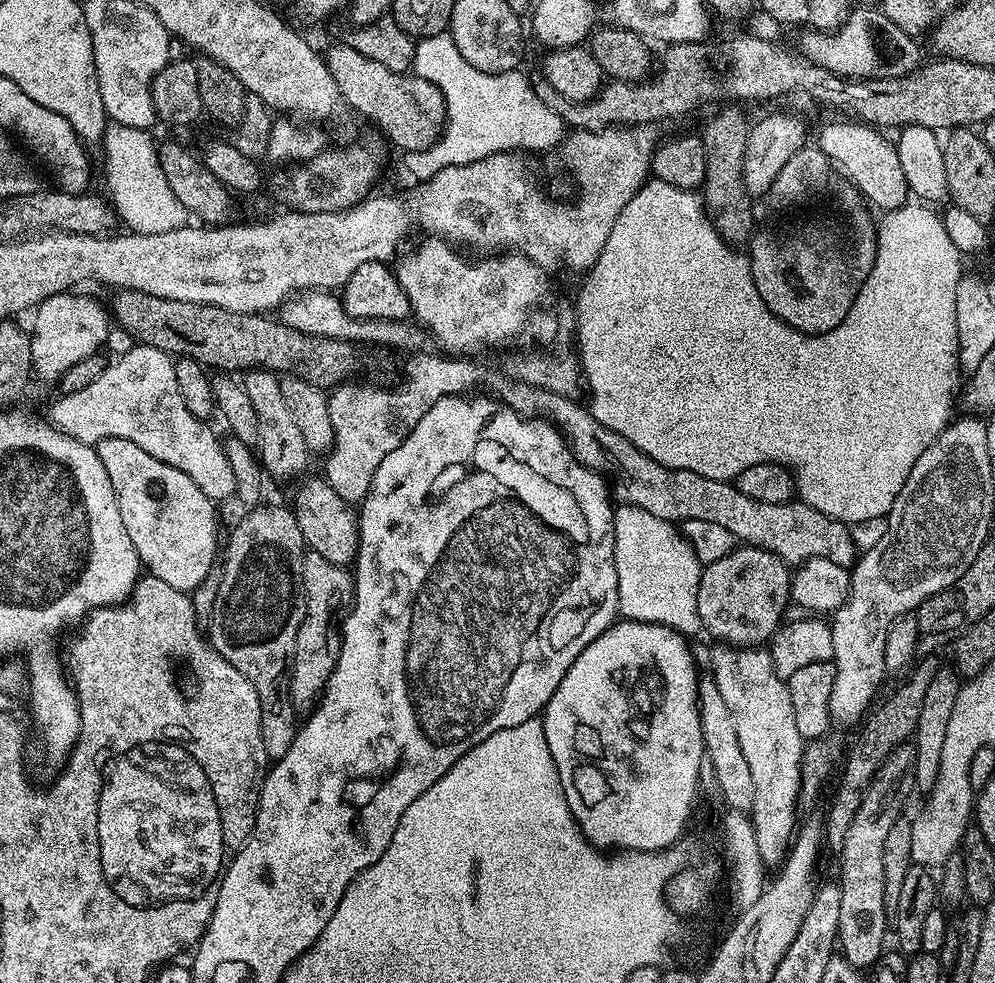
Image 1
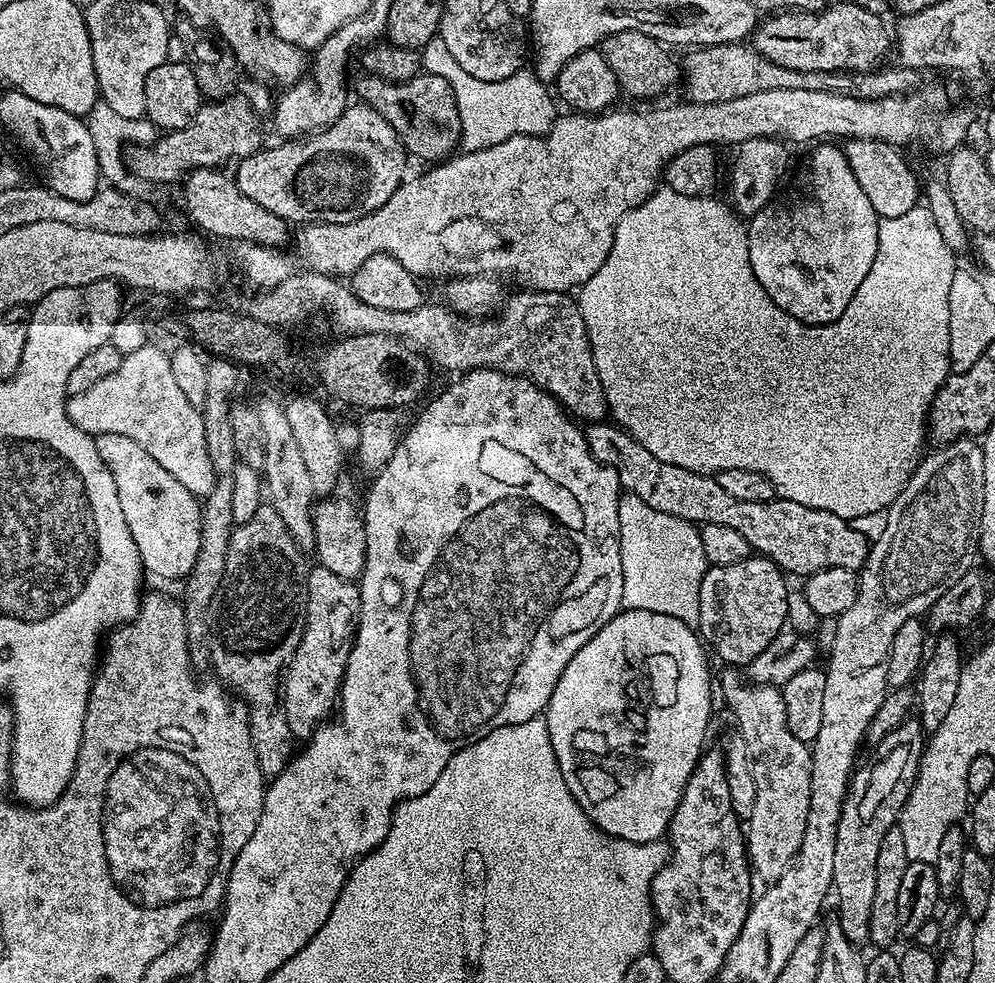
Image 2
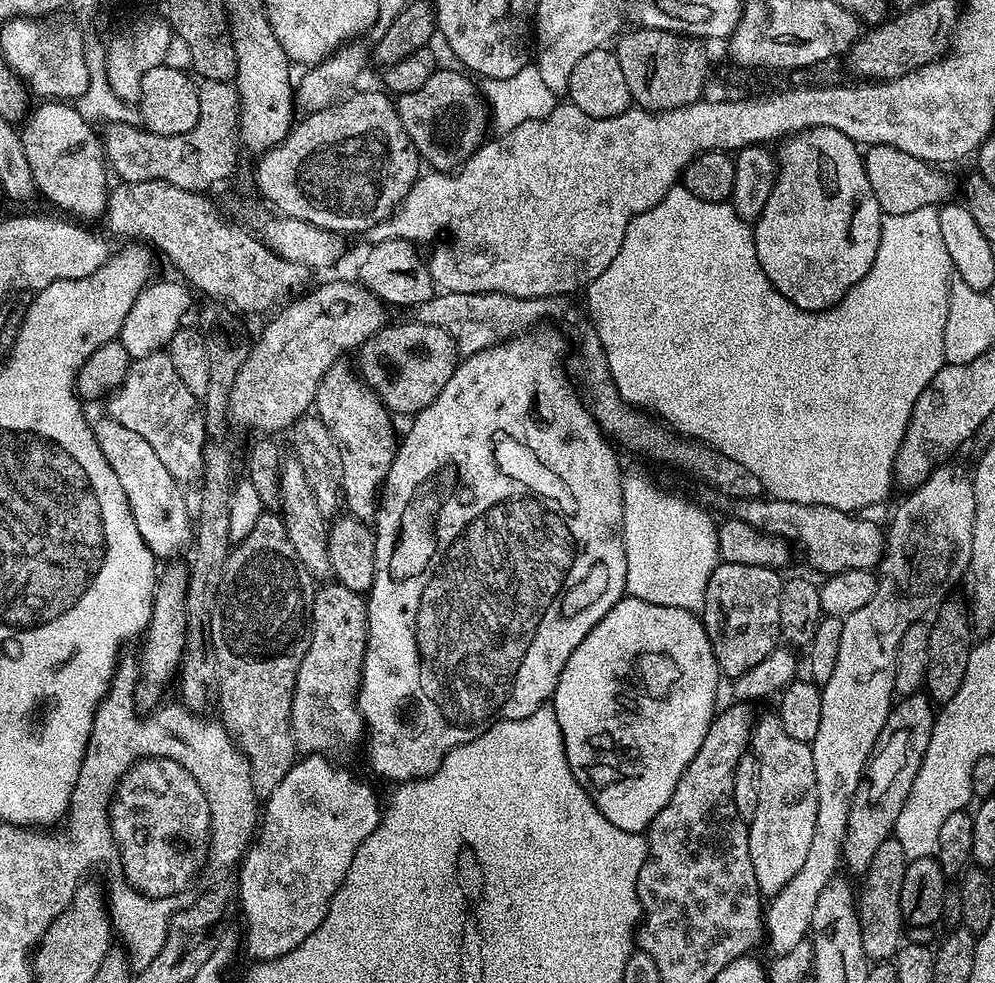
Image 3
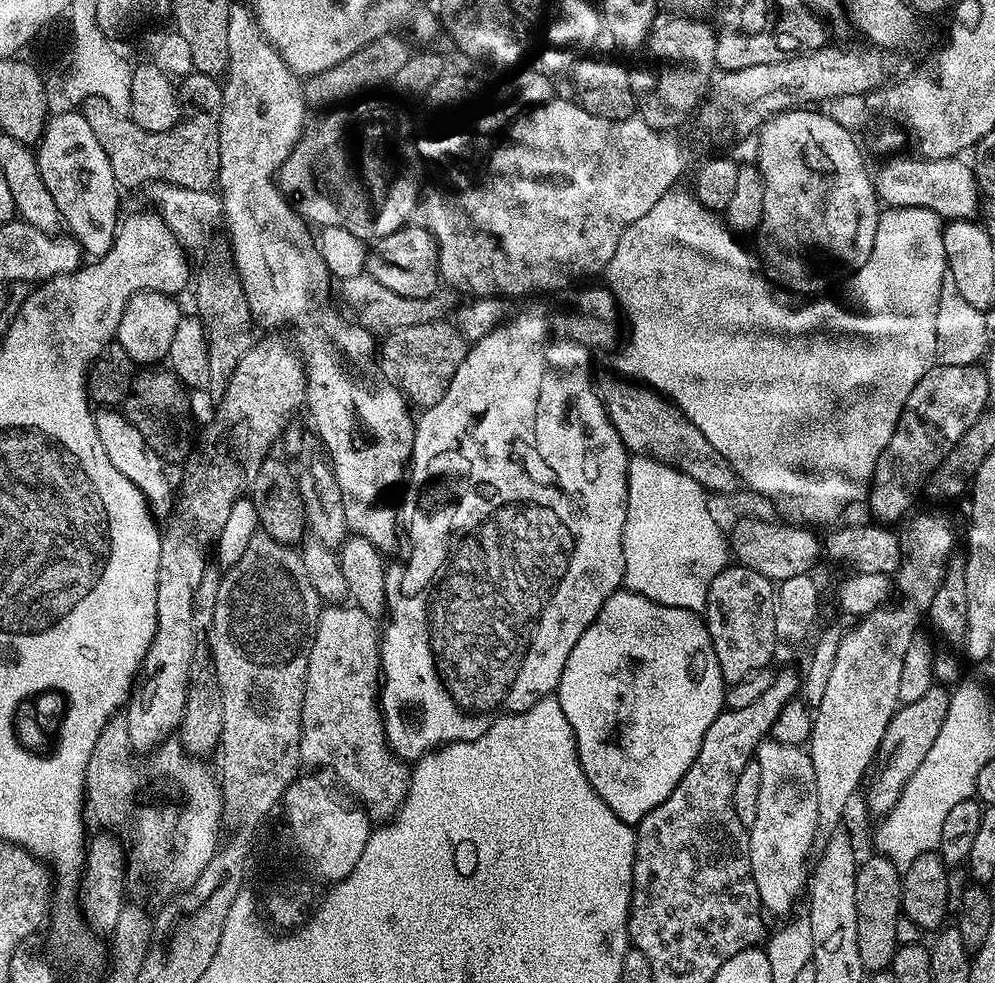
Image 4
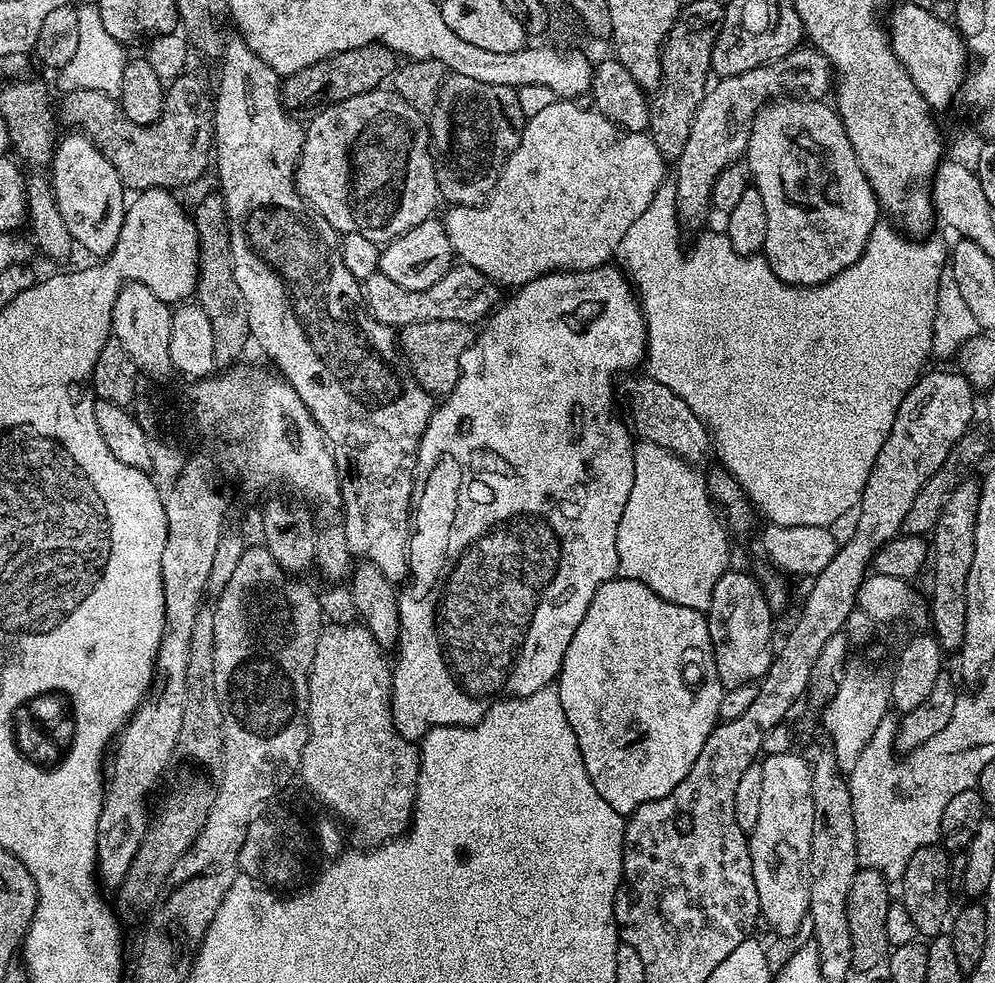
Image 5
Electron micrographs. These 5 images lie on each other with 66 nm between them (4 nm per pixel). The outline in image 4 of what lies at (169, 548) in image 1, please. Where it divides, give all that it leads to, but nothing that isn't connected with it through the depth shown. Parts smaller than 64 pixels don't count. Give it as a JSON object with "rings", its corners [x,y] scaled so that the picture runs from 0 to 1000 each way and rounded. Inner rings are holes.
{"rings":[[[101,413],[94,419],[94,437],[98,437],[98,447],[103,449],[105,464],[111,466],[113,479],[135,492],[138,502],[151,514],[154,526],[172,526],[175,520],[175,496],[173,501],[173,492],[165,481],[166,469],[162,461],[150,457],[149,449],[145,447],[139,433],[130,429],[124,418]]]}

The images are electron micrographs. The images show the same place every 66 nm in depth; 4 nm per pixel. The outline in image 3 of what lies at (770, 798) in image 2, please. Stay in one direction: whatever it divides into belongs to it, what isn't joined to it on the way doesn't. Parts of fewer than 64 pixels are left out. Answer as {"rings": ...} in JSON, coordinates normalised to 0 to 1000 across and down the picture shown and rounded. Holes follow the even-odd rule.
{"rings":[[[783,727],[768,728],[756,739],[756,756],[754,767],[762,775],[762,824],[758,824],[758,832],[752,838],[752,860],[754,861],[754,877],[758,877],[758,893],[762,893],[762,901],[769,913],[780,911],[806,885],[806,877],[810,877],[810,869],[814,869],[814,852],[818,852],[818,836],[822,828],[822,800],[818,791],[818,771],[815,760],[806,755],[798,755],[790,743],[786,743]]]}

